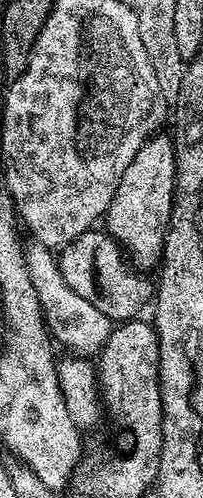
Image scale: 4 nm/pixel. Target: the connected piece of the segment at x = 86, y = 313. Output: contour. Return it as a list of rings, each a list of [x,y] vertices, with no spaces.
[[[36,240],[27,242],[25,246],[28,273],[53,340],[59,346],[64,345],[68,348],[66,350],[76,355],[94,355],[101,352],[114,326],[110,317],[104,315],[99,308],[93,307],[92,303],[68,287],[68,283],[64,282],[64,277],[59,271],[55,252],[49,246]]]

